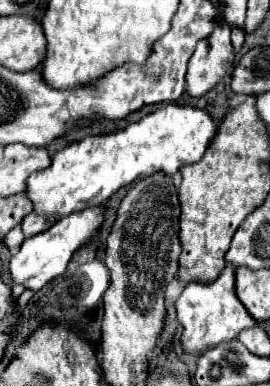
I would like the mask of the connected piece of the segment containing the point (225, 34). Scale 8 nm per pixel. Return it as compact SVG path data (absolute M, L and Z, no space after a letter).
M219 22L213 34L201 40L189 60L187 68L187 94L193 98L205 96L227 74L233 62L231 30Z

